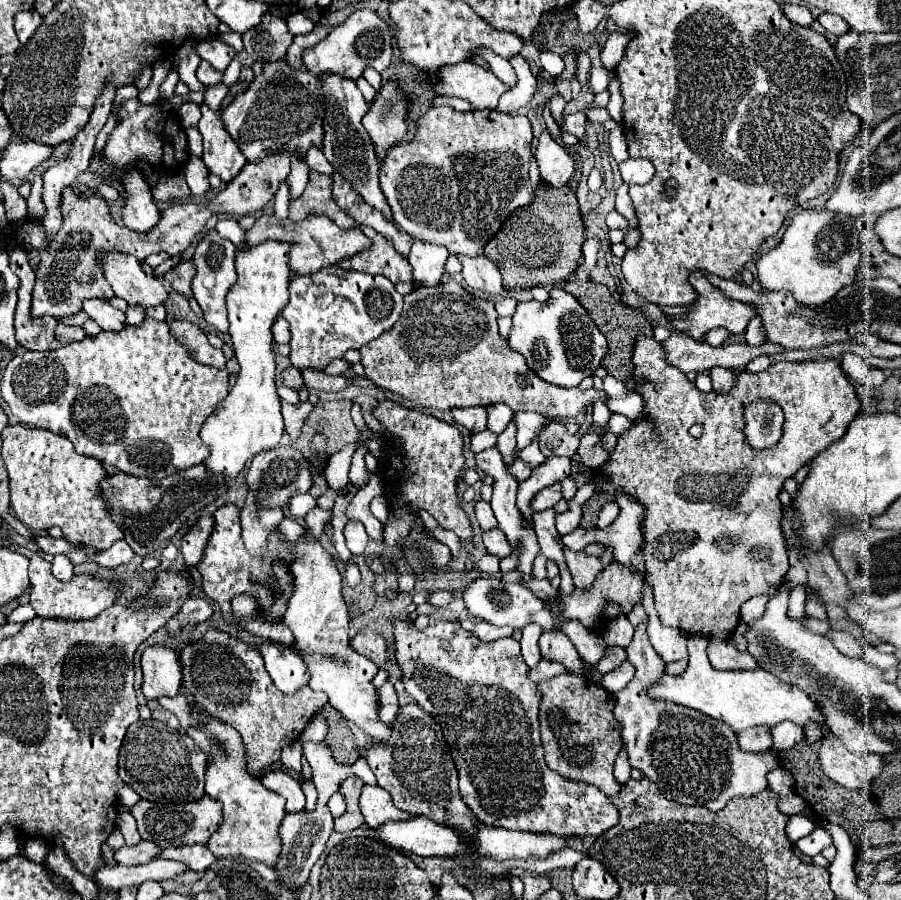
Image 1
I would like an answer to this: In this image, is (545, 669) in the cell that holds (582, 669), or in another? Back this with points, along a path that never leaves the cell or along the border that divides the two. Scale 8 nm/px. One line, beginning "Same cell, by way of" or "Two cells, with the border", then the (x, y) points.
Two cells, with the border (541, 660), (555, 661), (561, 663), (562, 665), (564, 665), (567, 672)

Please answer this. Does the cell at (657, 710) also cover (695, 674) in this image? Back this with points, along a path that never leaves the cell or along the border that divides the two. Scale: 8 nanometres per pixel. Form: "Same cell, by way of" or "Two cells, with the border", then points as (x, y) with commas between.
Two cells, with the border (665, 674), (661, 680), (654, 681), (653, 686), (649, 686), (649, 694), (654, 699), (674, 702), (687, 708), (695, 709), (708, 717)

